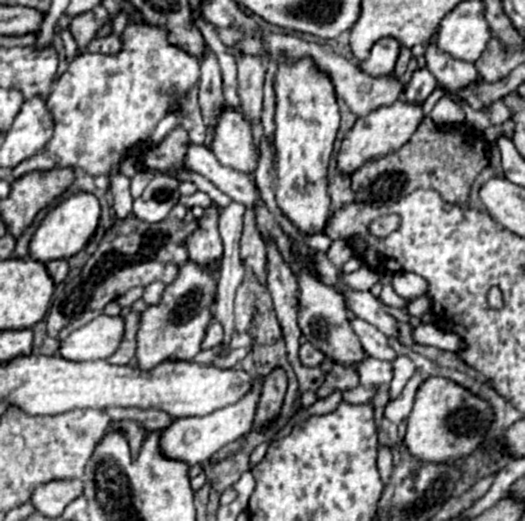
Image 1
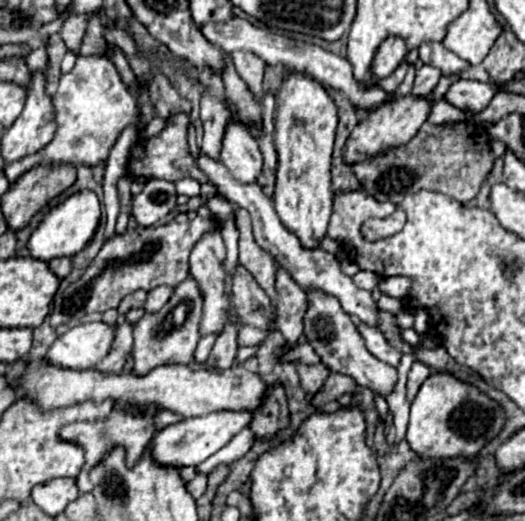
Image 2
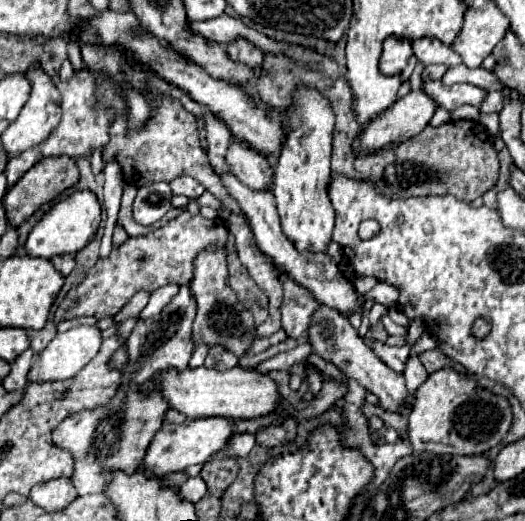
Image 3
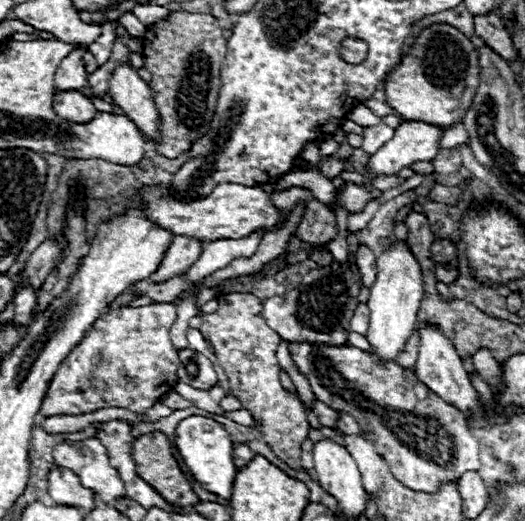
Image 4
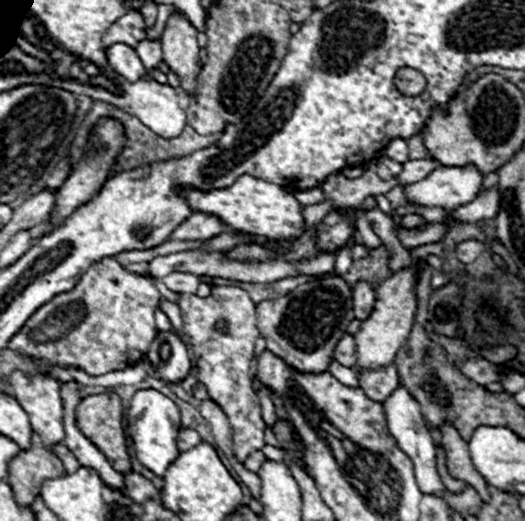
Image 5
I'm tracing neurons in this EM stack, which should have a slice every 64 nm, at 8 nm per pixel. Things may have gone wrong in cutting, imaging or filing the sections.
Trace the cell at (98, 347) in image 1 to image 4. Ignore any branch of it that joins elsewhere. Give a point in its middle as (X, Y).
(337, 470)

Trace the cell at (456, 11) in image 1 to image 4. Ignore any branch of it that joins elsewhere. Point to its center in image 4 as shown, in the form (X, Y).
(52, 11)

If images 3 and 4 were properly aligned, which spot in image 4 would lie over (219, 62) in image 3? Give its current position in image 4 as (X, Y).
(60, 282)

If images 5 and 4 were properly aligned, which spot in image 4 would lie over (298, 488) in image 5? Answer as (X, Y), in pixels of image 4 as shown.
(360, 469)

